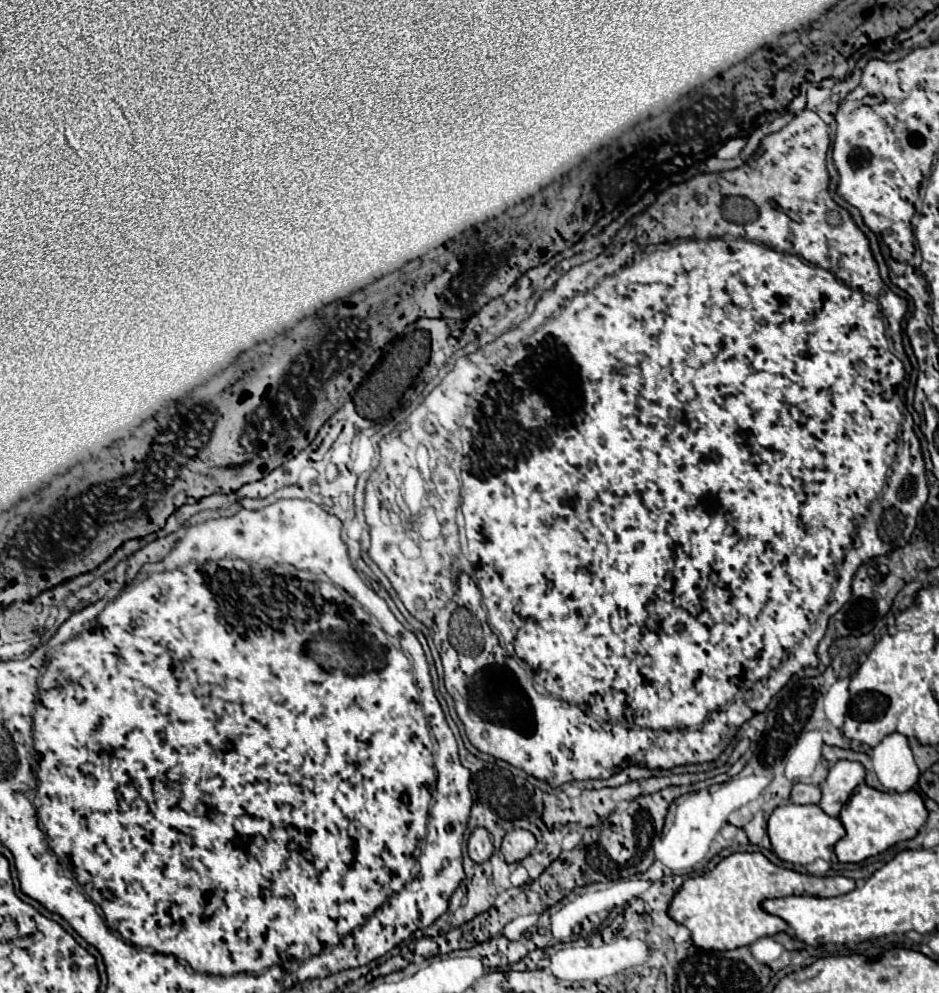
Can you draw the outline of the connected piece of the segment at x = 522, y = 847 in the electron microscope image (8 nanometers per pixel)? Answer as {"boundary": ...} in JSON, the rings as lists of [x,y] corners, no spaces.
{"boundary":[[[512,831],[502,841],[502,855],[506,863],[518,863],[528,857],[534,847],[536,839],[534,835],[530,835],[530,831]]]}

